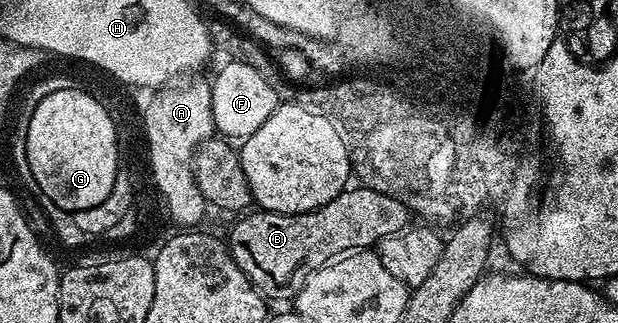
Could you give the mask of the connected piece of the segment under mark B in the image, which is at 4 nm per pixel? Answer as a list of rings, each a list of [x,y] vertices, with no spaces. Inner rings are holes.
[[[362,185],[353,187],[345,189],[337,197],[333,197],[333,201],[321,205],[316,211],[286,215],[285,213],[255,209],[242,217],[236,218],[239,220],[232,225],[231,236],[226,236],[225,242],[231,252],[233,261],[237,261],[239,268],[247,274],[249,281],[259,290],[259,294],[263,296],[264,300],[294,300],[296,288],[293,283],[291,287],[291,278],[294,275],[306,277],[312,271],[321,269],[333,259],[338,259],[360,249],[374,248],[382,239],[397,234],[412,222],[413,212],[402,198],[386,191],[374,191],[371,187]]]

